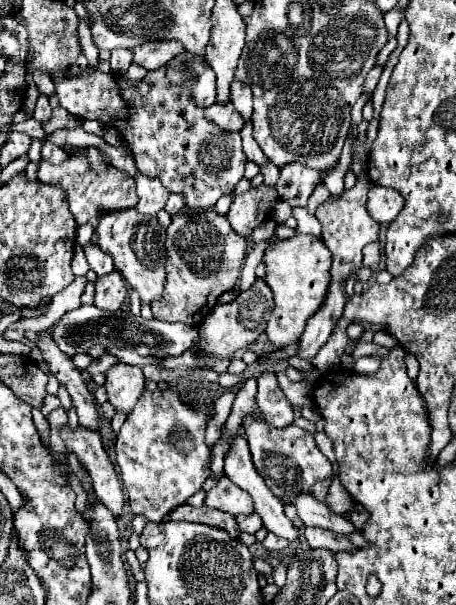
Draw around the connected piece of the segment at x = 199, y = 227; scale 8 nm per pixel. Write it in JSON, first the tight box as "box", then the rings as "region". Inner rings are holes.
{"box":[151,209,247,327],"region":[[[207,209],[199,215],[173,215],[165,239],[167,281],[161,299],[151,303],[153,317],[161,321],[181,321],[185,325],[199,327],[213,311],[217,297],[225,291],[235,289],[241,277],[245,247],[247,239],[237,237],[227,217],[215,213],[213,209]]]}

